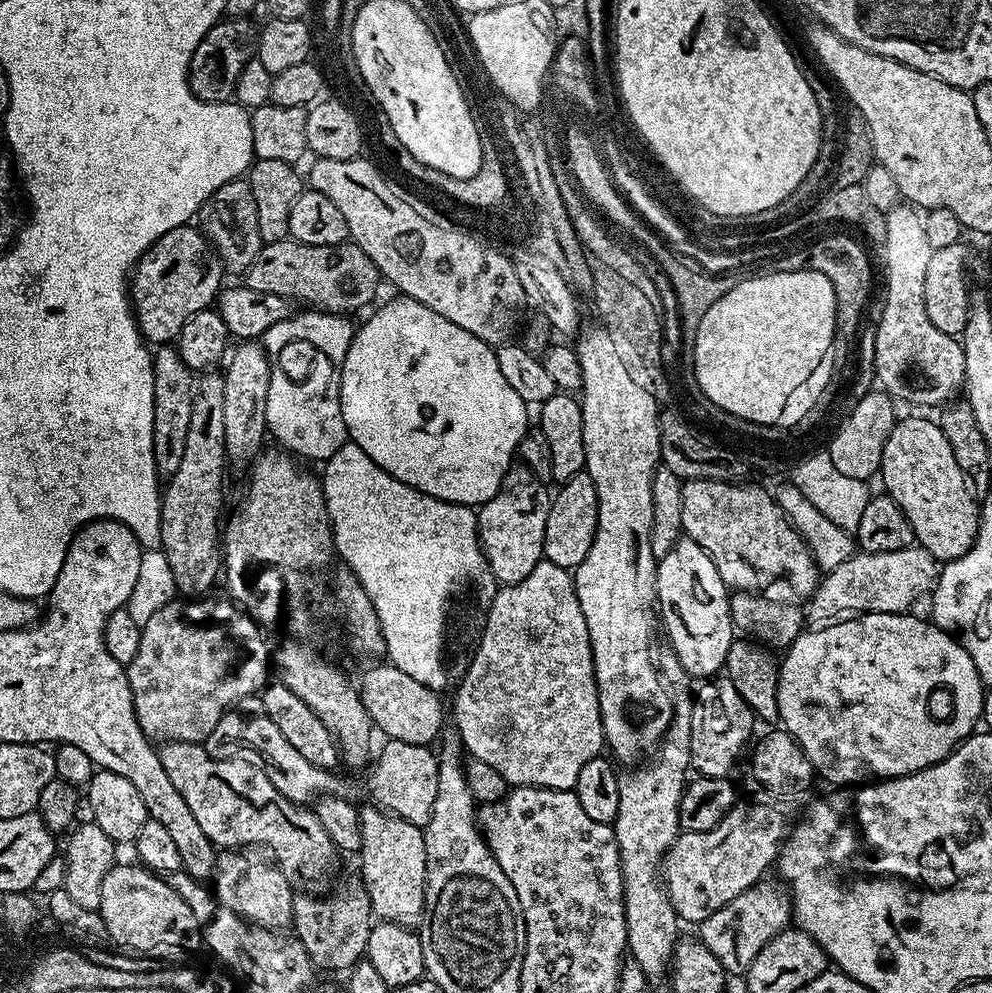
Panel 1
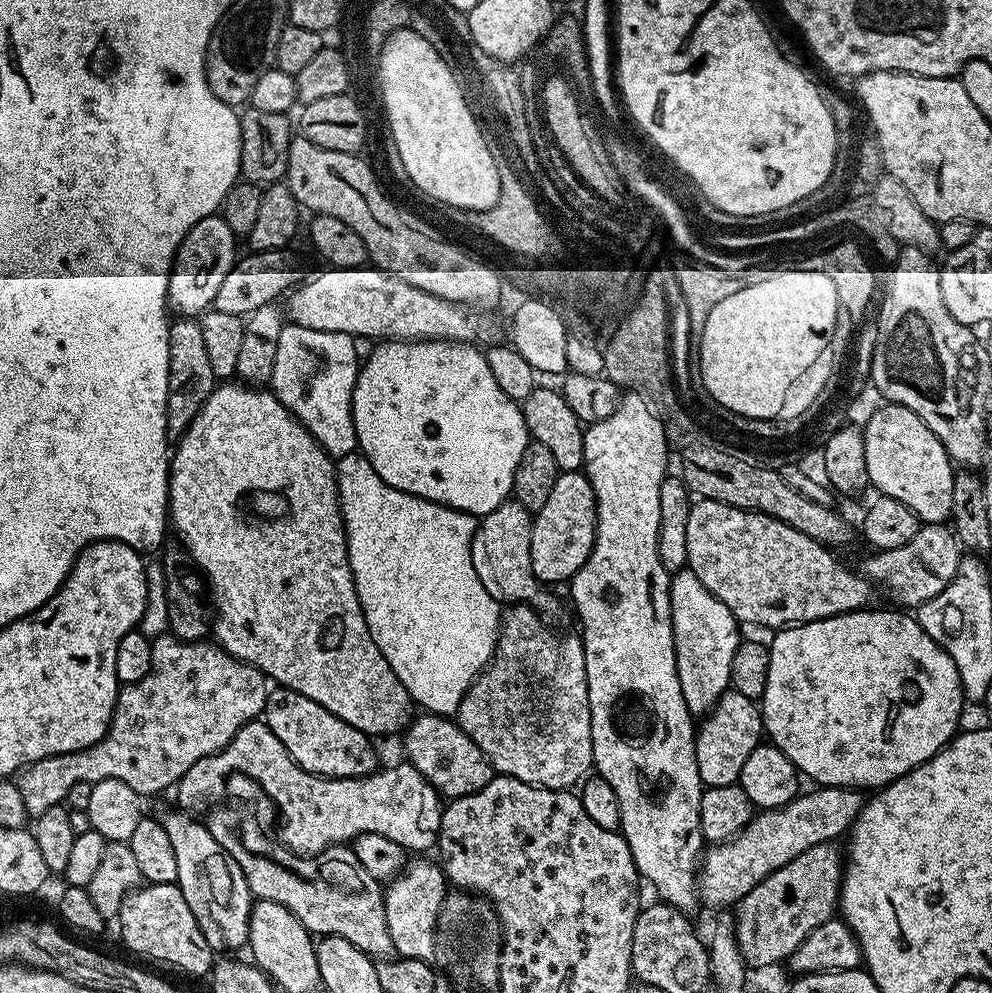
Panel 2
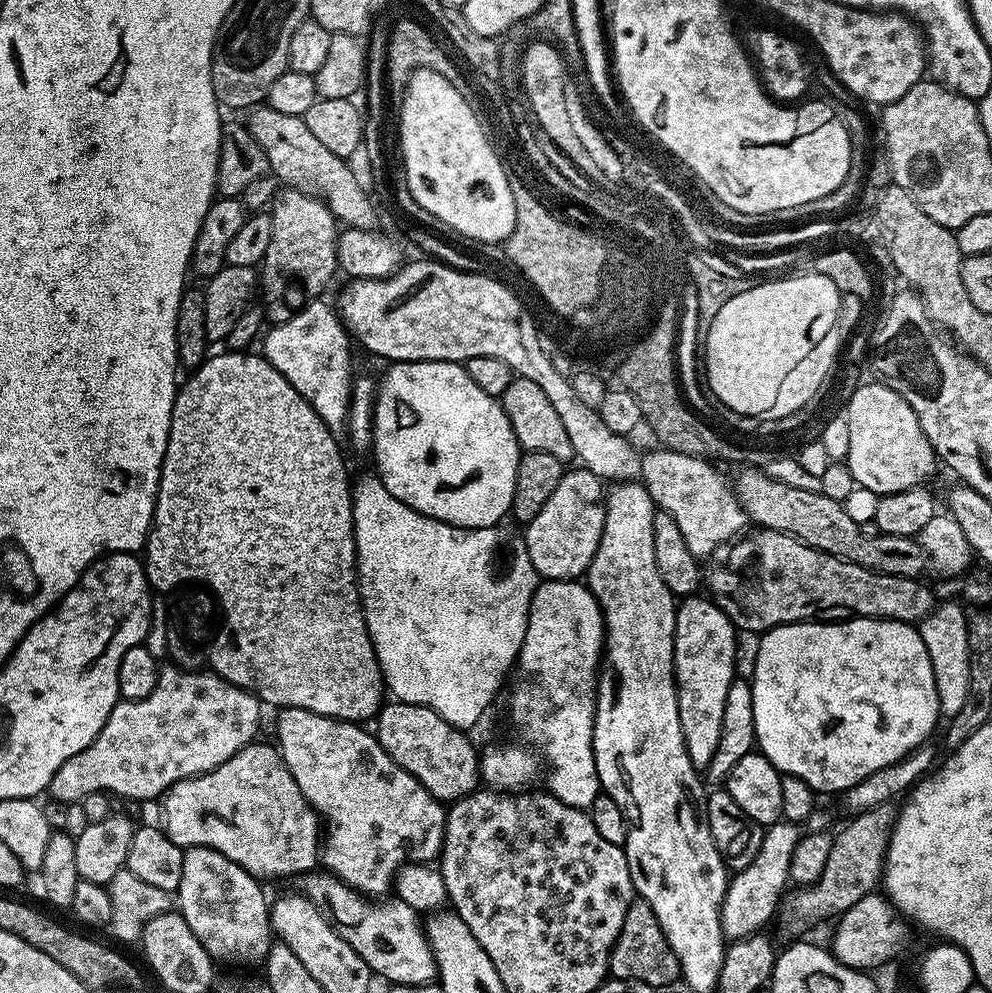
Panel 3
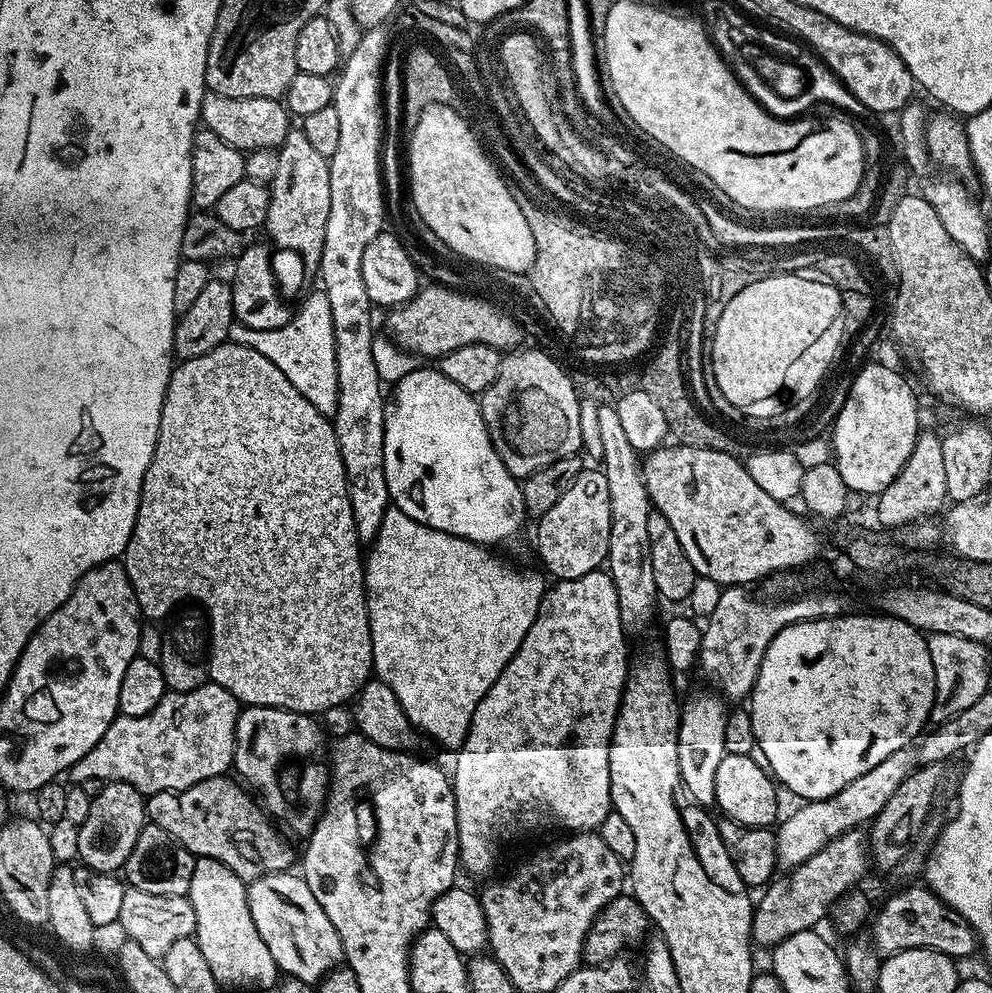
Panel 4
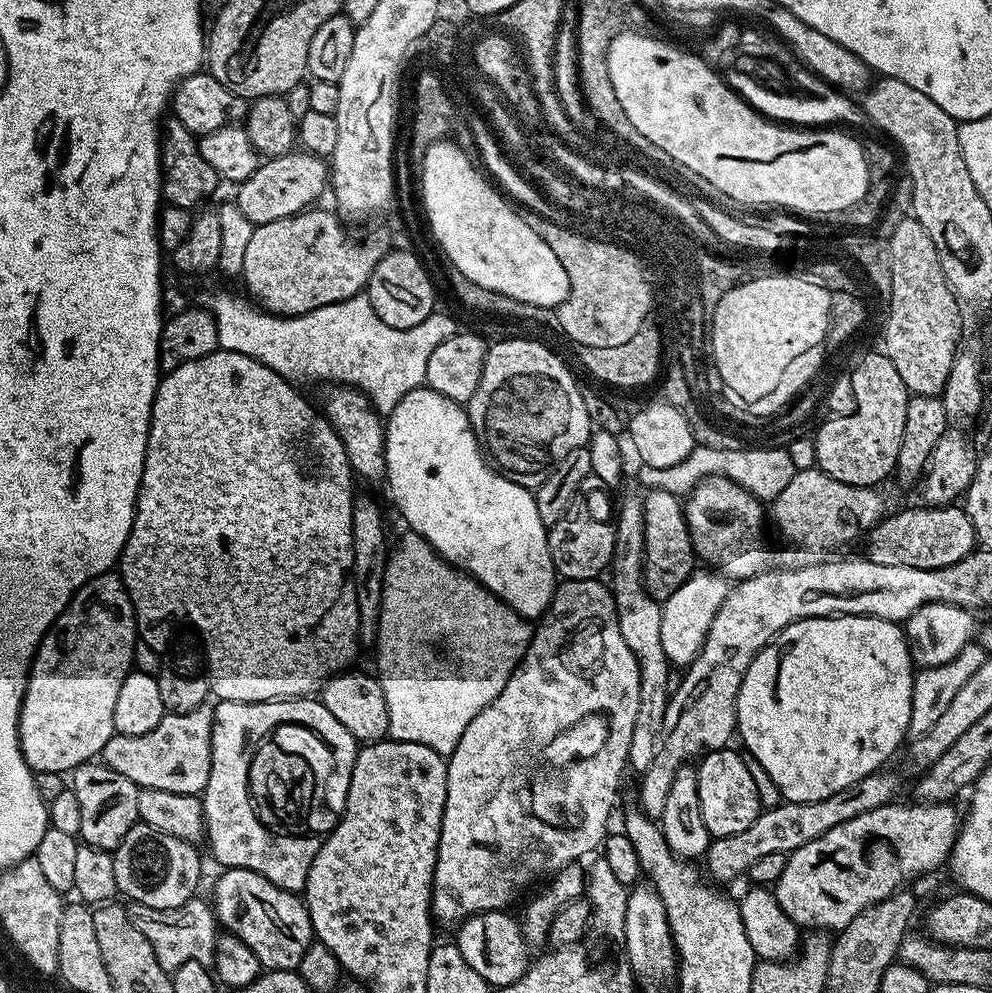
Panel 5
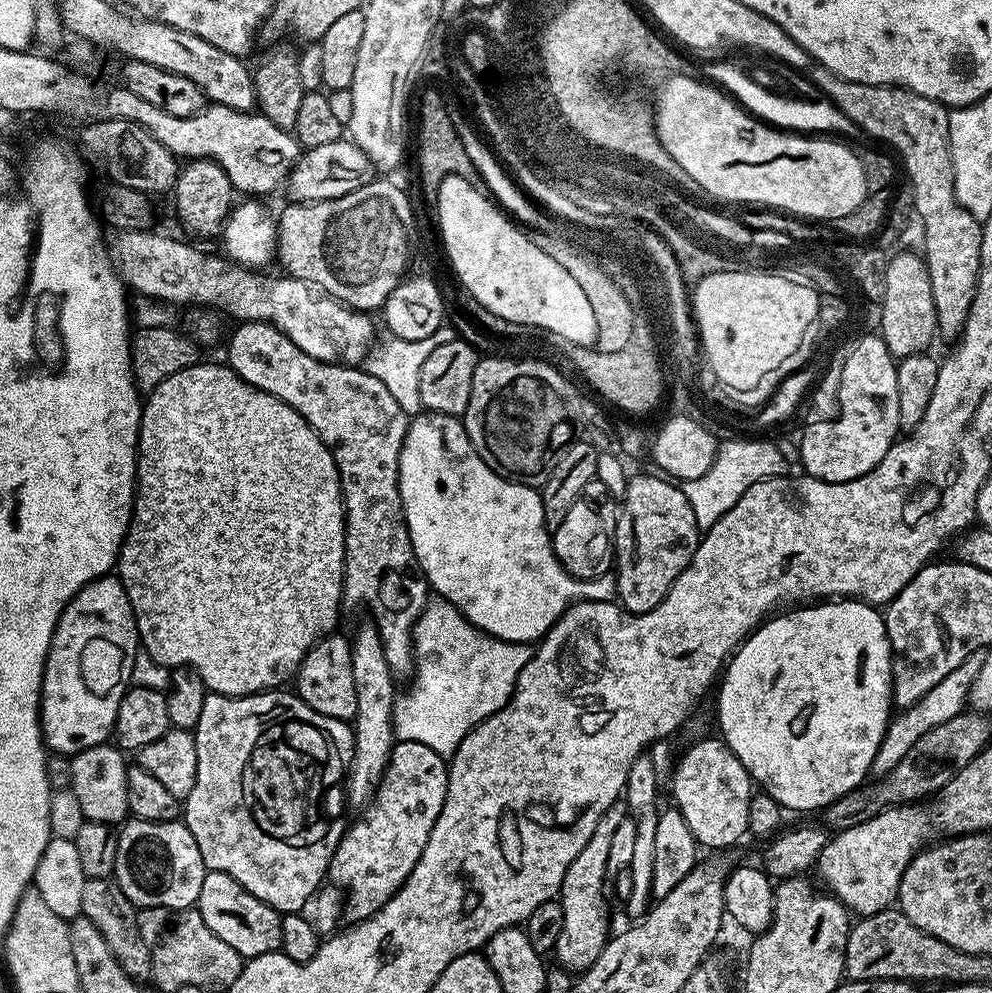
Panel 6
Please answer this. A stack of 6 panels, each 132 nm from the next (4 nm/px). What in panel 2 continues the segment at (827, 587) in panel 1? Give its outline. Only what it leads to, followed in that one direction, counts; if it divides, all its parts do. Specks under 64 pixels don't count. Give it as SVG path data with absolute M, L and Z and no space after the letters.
M944 524L922 526L906 542L906 546L898 546L885 552L876 550L864 560L863 575L867 576L873 585L888 588L888 592L897 600L897 605L913 604L919 606L942 594L946 586L956 577L956 571L962 559L962 545L956 539L951 527Z

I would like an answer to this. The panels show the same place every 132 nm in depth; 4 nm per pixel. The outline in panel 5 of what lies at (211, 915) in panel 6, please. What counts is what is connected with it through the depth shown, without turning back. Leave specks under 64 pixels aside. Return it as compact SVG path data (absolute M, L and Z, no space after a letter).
M224 868L221 873L211 896L217 921L254 950L261 969L274 972L299 969L302 954L314 942L308 906L303 899L297 893L274 886L274 882L254 870Z

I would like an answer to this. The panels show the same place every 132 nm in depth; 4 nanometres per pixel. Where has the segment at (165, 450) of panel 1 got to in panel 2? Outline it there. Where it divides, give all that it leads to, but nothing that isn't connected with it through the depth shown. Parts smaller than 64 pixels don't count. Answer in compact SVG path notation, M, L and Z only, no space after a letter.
M173 319L168 326L168 337L170 338L170 374L168 375L166 422L169 437L179 438L190 426L190 422L196 417L206 398L210 398L212 391L218 387L218 381L206 355L206 345L199 319Z

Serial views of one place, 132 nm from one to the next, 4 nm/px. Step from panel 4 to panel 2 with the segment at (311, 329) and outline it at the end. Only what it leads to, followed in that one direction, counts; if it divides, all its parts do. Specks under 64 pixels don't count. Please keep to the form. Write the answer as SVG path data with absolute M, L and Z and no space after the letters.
M291 322L285 323L282 338L278 338L271 391L333 458L349 456L358 448L352 421L352 391L358 371L356 344L353 337L341 332L306 330L306 326Z

